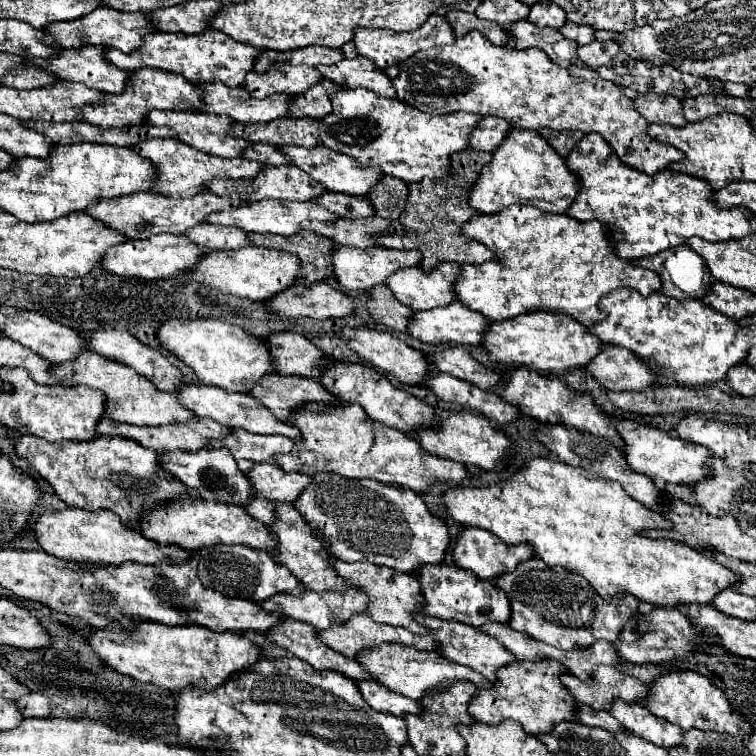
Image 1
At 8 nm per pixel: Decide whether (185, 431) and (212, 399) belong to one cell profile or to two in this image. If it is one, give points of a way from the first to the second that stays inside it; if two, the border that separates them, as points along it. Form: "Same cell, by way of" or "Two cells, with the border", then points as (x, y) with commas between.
Two cells, with the border (195, 415), (213, 418), (214, 420), (216, 420), (216, 422), (219, 422), (220, 424), (222, 424), (222, 426), (228, 427), (229, 429)

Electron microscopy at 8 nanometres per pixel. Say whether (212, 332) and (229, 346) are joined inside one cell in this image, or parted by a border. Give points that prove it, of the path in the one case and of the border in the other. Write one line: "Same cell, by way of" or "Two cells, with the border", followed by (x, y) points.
Same cell, by way of (220, 340)

